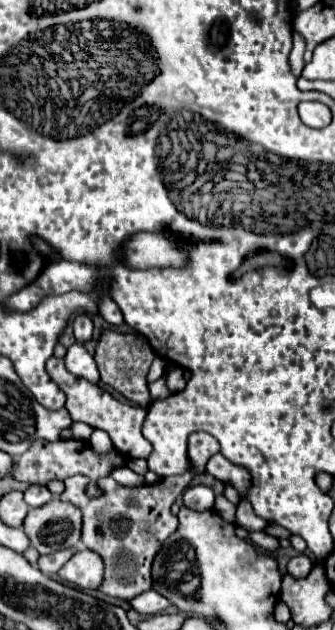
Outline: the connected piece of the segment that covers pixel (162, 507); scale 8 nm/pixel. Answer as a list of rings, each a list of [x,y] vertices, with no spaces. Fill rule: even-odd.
[[[193,432],[189,436],[189,456],[195,464],[197,472],[187,472],[181,476],[163,478],[153,486],[139,486],[139,488],[125,488],[119,486],[113,478],[99,478],[97,486],[101,488],[101,496],[91,498],[87,496],[87,486],[91,480],[87,476],[71,476],[65,480],[65,492],[59,496],[63,502],[71,502],[83,512],[83,530],[81,540],[83,544],[97,552],[105,562],[103,584],[97,588],[99,592],[119,598],[119,600],[133,600],[137,594],[147,592],[153,588],[151,578],[151,562],[159,552],[159,546],[177,530],[177,516],[171,514],[173,502],[183,494],[195,474],[205,470],[207,460],[219,452],[219,442],[207,432]]]

